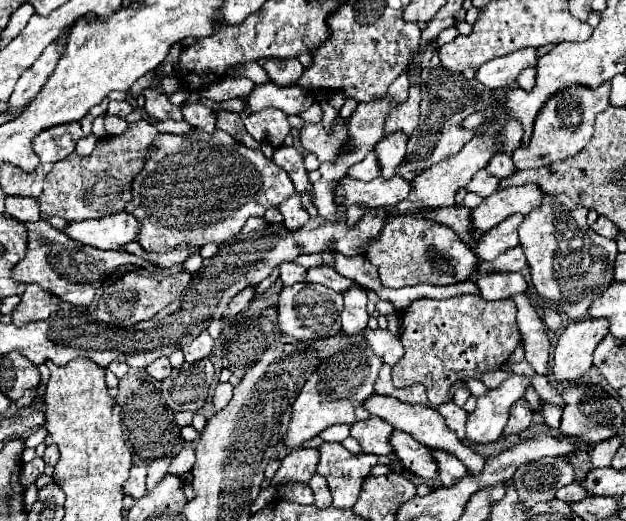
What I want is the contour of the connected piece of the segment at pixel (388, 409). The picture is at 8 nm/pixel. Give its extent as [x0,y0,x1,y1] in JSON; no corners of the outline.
[363,393,487,473]

